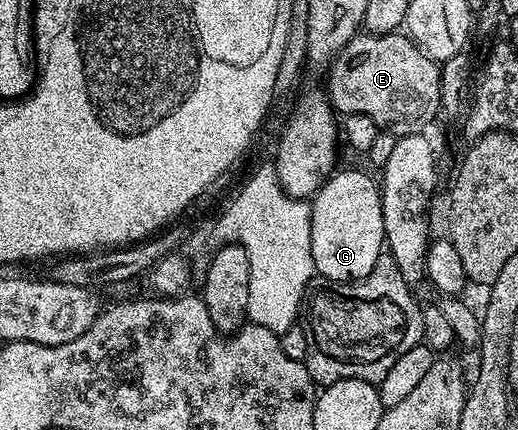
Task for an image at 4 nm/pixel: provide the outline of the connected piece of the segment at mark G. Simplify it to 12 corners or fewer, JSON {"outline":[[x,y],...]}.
{"outline":[[338,170],[313,197],[311,253],[360,281],[381,252],[380,186]]}

